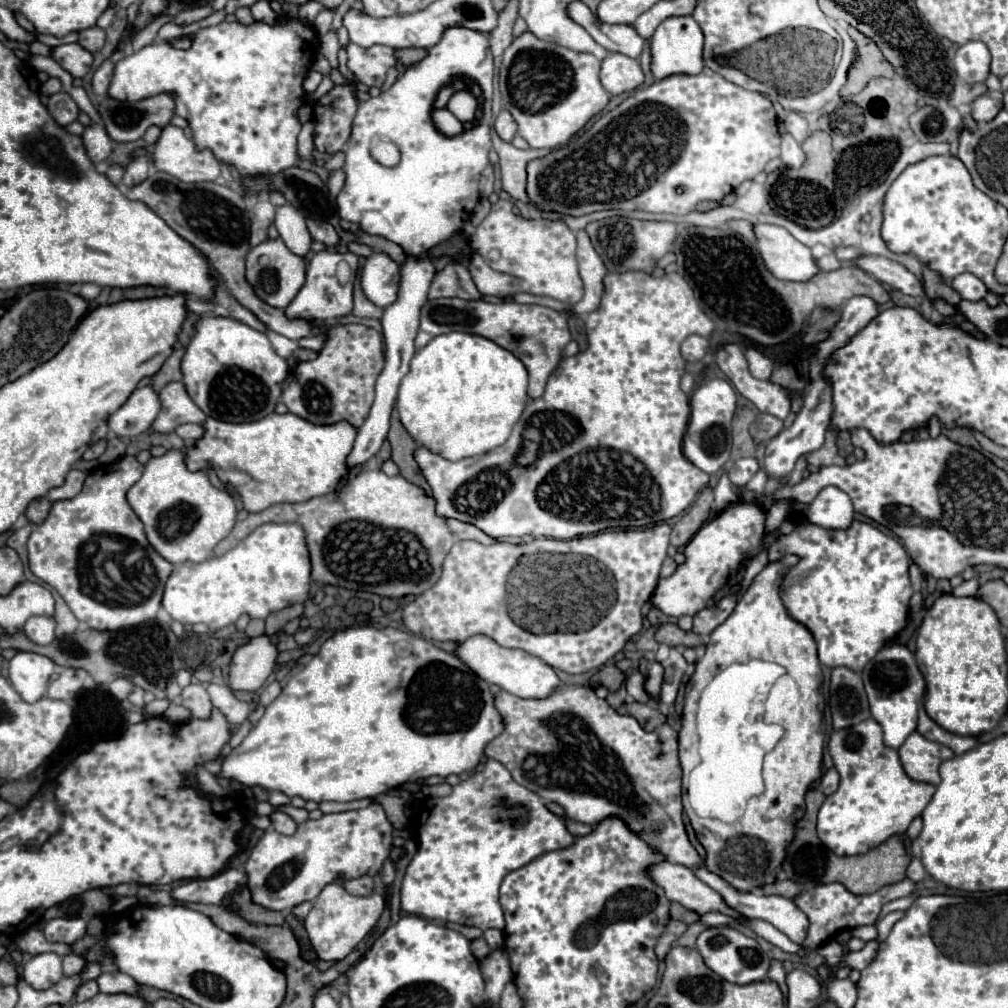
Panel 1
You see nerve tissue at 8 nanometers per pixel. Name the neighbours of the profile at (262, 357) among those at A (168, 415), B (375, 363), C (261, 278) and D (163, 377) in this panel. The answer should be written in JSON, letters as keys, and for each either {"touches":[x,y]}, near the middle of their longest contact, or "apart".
{"A":{"touches":[192,399]},"B":{"touches":[281,391]},"C":"apart","D":{"touches":[180,364]}}

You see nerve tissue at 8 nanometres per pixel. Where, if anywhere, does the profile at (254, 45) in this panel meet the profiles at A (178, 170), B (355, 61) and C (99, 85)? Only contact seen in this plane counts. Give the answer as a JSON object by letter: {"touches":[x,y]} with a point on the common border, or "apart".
{"A":{"touches":[208,149]},"B":"apart","C":{"touches":[111,79]}}

